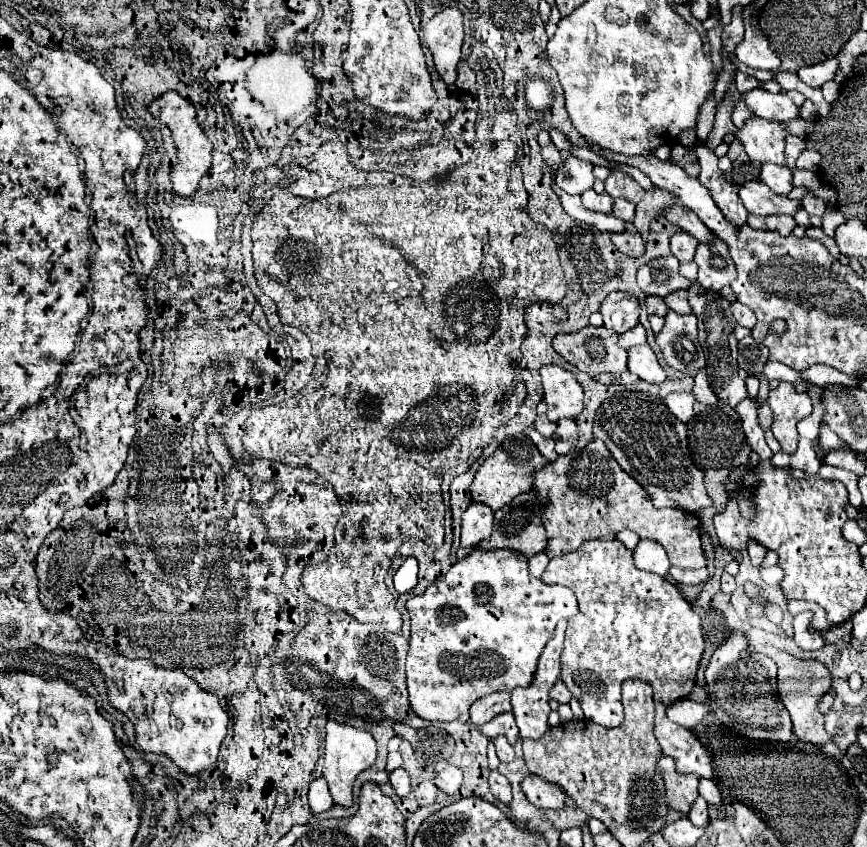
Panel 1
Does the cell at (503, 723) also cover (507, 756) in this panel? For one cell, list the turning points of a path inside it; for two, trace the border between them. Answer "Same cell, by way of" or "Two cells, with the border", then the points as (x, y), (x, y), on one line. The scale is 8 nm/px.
Two cells, with the border (493, 740), (498, 736), (504, 735), (508, 739), (508, 742), (511, 745), (513, 745)

